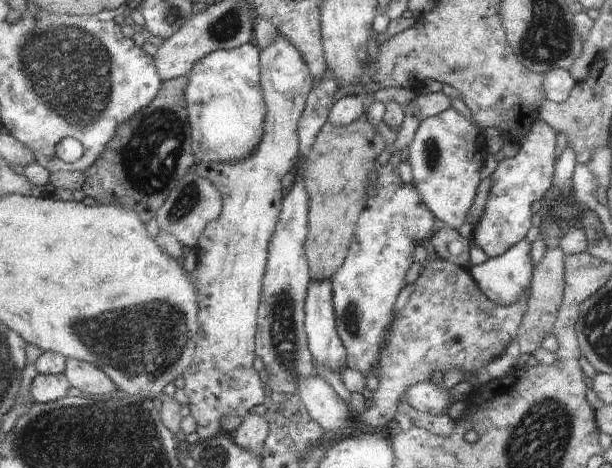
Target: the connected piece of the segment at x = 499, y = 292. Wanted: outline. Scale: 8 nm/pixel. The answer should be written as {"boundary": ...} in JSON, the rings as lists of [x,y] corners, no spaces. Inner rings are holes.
{"boundary":[[[525,238],[520,244],[517,244],[509,253],[498,258],[489,258],[486,262],[474,265],[470,272],[476,278],[486,294],[499,305],[517,305],[523,301],[527,293],[532,293],[533,278],[536,267],[533,266],[533,242]]]}

